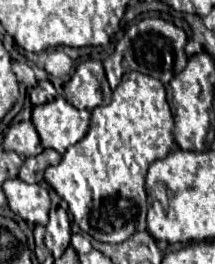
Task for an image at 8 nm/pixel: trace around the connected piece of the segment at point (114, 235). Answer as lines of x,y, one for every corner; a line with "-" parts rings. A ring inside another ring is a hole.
128,71
122,77
122,83
112,93
112,103
108,107
96,107
92,111
92,121
86,137
72,145
62,161
56,167
46,169
48,185
68,203
68,211
78,223
78,227
104,243
122,243
134,231
144,229
146,223
146,191
144,179
150,163
166,157
174,147
172,137
174,119
166,100
165,86
142,73

